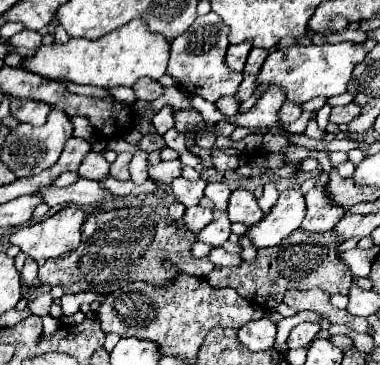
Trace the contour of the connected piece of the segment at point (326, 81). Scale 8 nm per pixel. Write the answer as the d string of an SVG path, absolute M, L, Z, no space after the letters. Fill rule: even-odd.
M340 42L340 44L324 44L324 46L300 46L294 44L290 50L272 52L266 62L262 64L258 76L256 76L256 98L262 98L264 92L272 86L284 88L286 100L304 104L316 96L336 96L346 92L346 82L350 80L352 68L356 62L364 58L362 46L356 46L352 42Z

